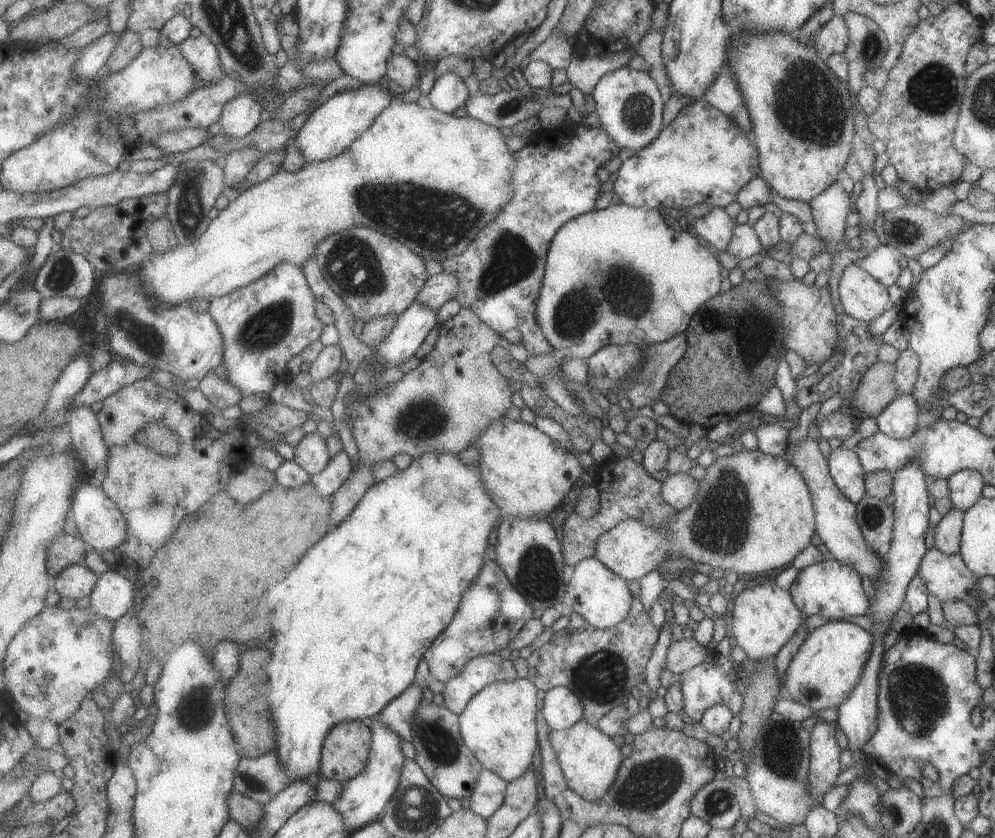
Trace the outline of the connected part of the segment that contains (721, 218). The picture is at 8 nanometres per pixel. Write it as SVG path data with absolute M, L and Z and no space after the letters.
M714 207L710 214L696 219L694 228L705 245L715 252L726 252L736 225L735 219L726 213L725 207Z

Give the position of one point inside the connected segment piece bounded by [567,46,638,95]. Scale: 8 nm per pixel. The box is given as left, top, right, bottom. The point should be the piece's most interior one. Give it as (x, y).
(584, 73)

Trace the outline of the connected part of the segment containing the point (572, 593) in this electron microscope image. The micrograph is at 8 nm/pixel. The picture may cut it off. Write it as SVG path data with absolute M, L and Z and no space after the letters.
M593 556L572 570L567 599L564 603L587 620L587 627L593 630L612 628L628 618L635 599L628 588L628 580L619 573L612 572L612 569Z

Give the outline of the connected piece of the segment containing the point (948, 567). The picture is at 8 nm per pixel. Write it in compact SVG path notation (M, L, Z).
M936 547L928 550L918 569L932 596L946 601L964 601L972 606L978 594L978 576L966 566L962 555L947 555Z

